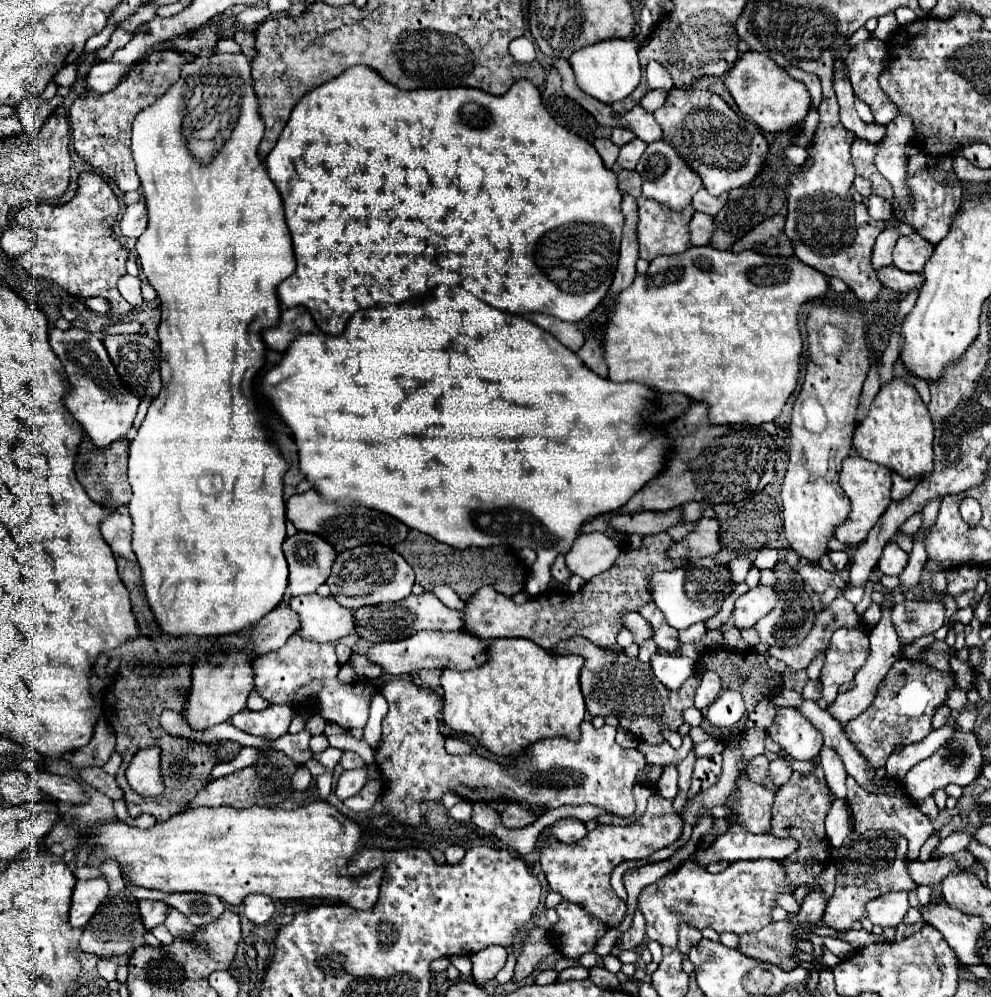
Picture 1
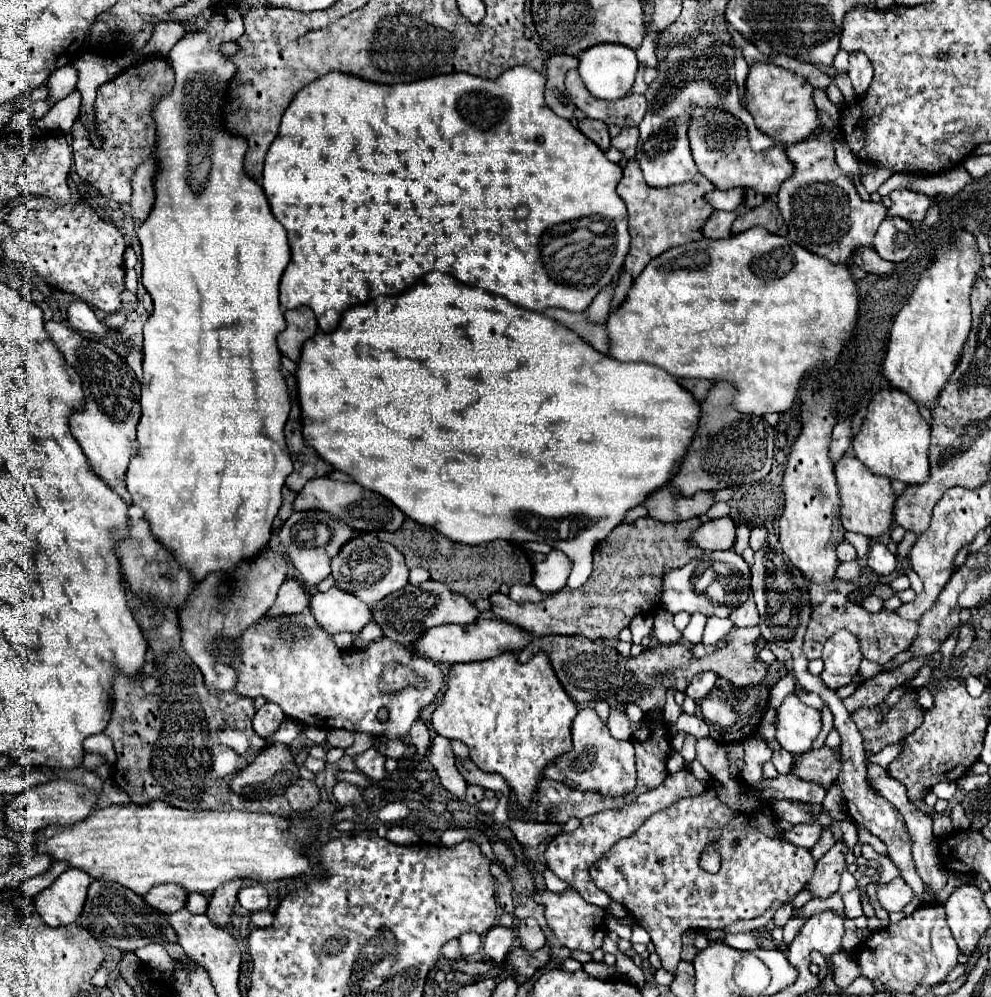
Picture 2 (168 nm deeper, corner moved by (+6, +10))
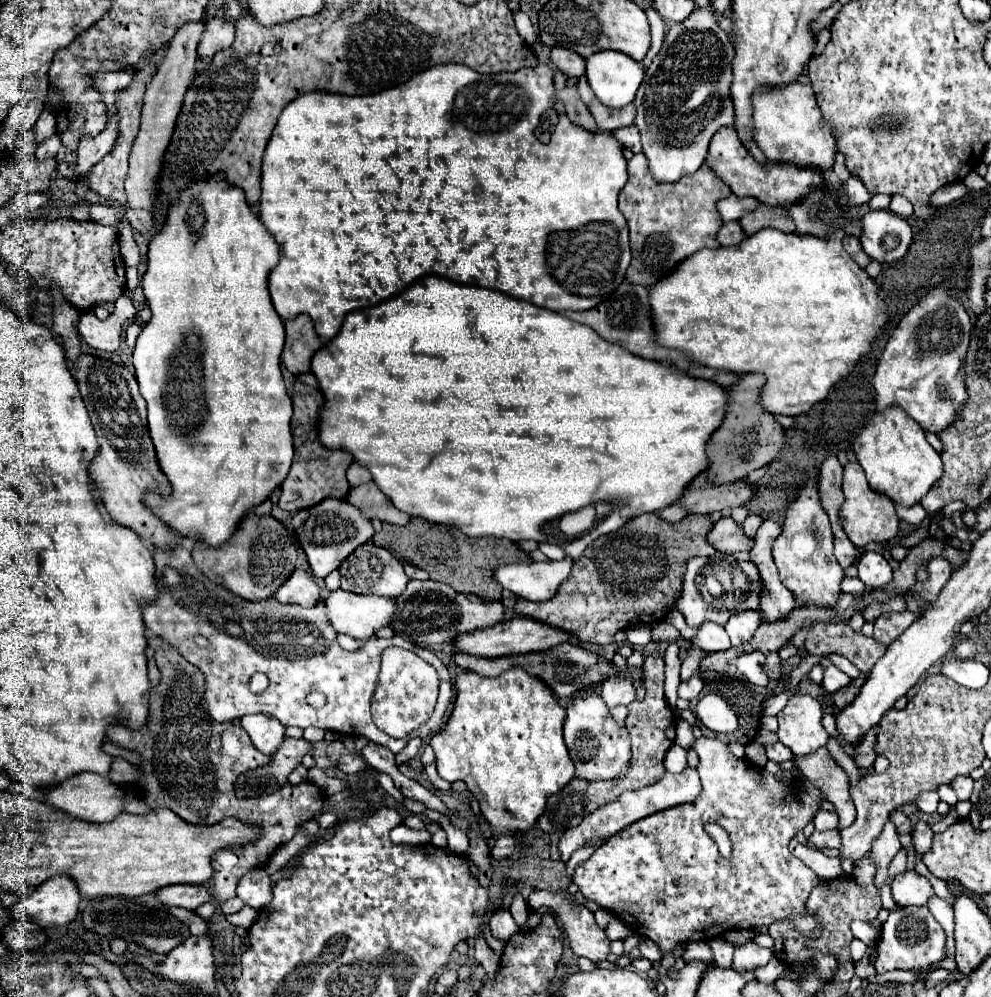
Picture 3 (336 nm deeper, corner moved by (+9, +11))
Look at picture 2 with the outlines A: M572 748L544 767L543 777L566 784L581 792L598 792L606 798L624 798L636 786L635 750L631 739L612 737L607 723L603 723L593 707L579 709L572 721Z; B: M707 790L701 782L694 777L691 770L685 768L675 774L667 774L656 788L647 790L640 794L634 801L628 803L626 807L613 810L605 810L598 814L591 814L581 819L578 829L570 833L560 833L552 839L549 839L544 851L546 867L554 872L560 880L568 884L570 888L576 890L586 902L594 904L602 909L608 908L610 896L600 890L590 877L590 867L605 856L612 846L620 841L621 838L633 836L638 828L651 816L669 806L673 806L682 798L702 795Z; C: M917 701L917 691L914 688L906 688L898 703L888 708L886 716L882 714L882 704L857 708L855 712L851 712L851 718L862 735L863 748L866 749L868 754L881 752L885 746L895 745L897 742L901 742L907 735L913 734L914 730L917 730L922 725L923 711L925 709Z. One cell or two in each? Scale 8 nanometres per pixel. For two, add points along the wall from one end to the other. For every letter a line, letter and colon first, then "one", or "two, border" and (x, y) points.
A: one
B: one
C: one

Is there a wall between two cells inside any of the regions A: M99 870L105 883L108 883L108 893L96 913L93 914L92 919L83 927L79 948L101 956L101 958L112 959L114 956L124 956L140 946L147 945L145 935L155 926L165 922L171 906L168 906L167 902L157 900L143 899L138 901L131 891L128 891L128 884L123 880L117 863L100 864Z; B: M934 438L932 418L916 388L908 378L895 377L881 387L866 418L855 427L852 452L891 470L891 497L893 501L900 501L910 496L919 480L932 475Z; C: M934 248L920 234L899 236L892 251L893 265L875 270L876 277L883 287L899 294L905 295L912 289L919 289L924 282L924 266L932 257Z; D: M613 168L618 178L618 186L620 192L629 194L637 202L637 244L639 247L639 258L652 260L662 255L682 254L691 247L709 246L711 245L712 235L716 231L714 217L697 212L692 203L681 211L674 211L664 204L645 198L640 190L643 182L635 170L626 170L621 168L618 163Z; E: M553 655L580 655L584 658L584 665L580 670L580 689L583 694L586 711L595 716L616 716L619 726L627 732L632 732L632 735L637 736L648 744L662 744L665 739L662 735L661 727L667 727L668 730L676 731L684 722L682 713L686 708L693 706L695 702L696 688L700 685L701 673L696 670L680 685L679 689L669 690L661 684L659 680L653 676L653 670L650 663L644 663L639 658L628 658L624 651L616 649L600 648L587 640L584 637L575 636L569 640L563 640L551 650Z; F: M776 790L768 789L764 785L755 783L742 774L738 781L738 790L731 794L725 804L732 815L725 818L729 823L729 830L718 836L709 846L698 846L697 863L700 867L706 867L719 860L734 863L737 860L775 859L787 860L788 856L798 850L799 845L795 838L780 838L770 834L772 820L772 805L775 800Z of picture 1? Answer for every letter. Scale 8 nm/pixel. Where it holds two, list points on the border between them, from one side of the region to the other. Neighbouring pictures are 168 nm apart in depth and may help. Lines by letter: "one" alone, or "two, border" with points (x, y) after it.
A: two, border (139, 901), (138, 910), (140, 917), (148, 931)
B: two, border (891, 473), (897, 473), (908, 479), (919, 479)
C: two, border (892, 265), (904, 271), (922, 273)
D: two, border (696, 210), (688, 224), (691, 246)
E: one
F: two, border (730, 825), (734, 822), (739, 822), (754, 833), (768, 833)

